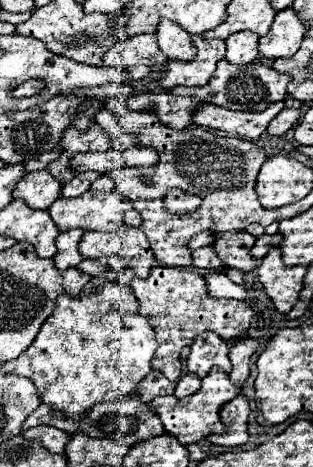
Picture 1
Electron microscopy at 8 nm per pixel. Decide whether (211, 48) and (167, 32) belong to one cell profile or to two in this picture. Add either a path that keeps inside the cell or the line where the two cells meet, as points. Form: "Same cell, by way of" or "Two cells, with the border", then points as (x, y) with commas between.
Two cells, with the border (169, 60), (179, 59), (180, 61), (189, 61), (196, 57), (197, 49), (196, 46), (193, 44), (191, 35)

